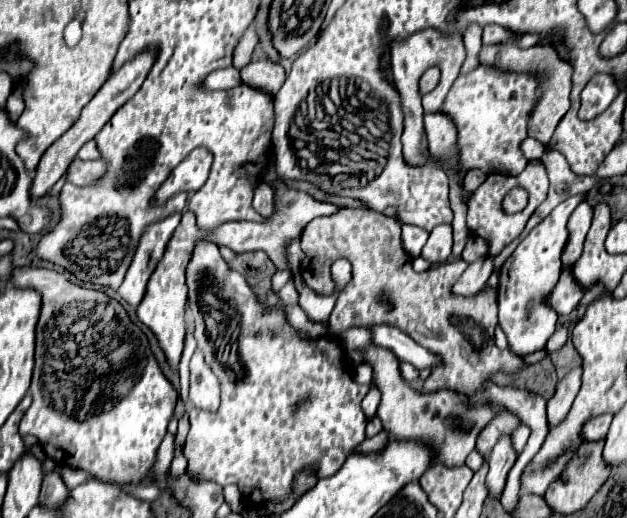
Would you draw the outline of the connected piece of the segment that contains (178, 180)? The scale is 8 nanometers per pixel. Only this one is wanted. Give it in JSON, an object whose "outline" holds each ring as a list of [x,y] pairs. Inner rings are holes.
{"outline":[[[204,148],[194,150],[184,162],[178,164],[178,168],[170,174],[170,178],[160,186],[160,190],[156,192],[156,200],[164,202],[182,190],[186,190],[186,192],[200,190],[204,186],[204,182],[208,180],[210,166],[212,166],[210,152]]]}

